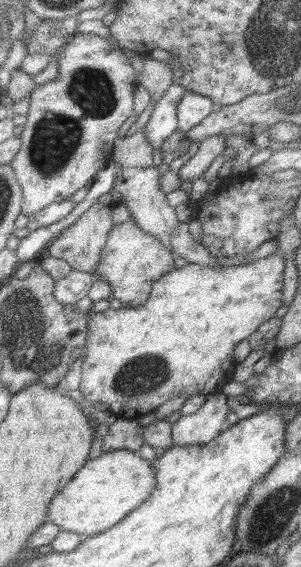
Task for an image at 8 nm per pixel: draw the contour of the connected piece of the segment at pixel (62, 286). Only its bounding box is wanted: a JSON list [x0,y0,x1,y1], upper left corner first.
[55,269,96,306]

